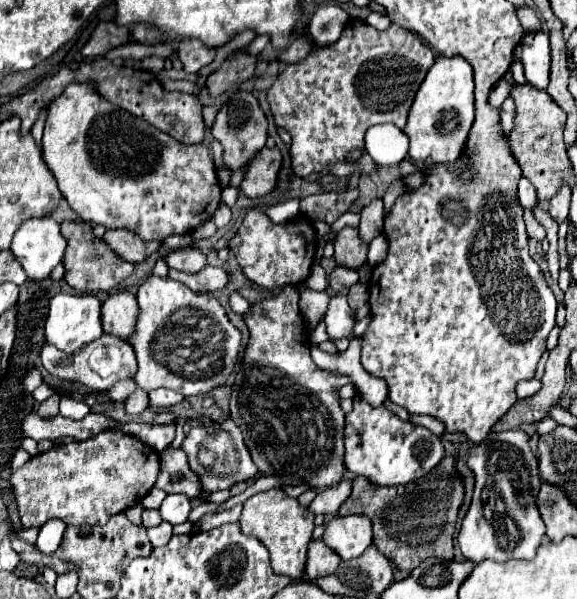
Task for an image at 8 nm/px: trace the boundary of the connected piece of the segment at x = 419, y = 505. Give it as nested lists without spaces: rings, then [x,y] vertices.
[[[445,456],[433,472],[427,476],[407,482],[407,484],[397,484],[397,486],[377,486],[369,478],[359,476],[353,482],[353,494],[343,502],[339,508],[339,514],[361,514],[359,510],[365,510],[365,516],[373,522],[373,542],[377,544],[379,552],[383,552],[387,558],[413,558],[413,568],[417,568],[423,560],[427,558],[453,558],[453,532],[455,532],[455,522],[459,508],[465,498],[465,484],[461,476],[455,470],[455,456]]]

